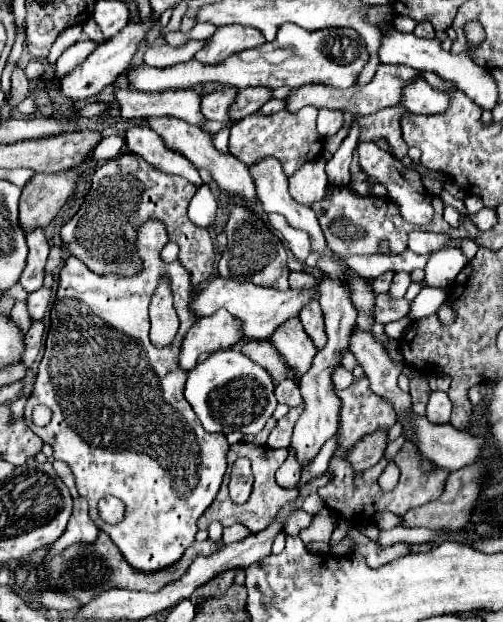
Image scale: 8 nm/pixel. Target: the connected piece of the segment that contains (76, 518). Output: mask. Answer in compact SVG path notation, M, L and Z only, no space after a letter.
M79 496L73 500L73 514L69 518L67 530L53 546L49 546L47 558L53 558L53 554L59 554L65 546L71 546L75 542L93 542L97 534L99 534L99 528L89 516L89 504L85 498Z

